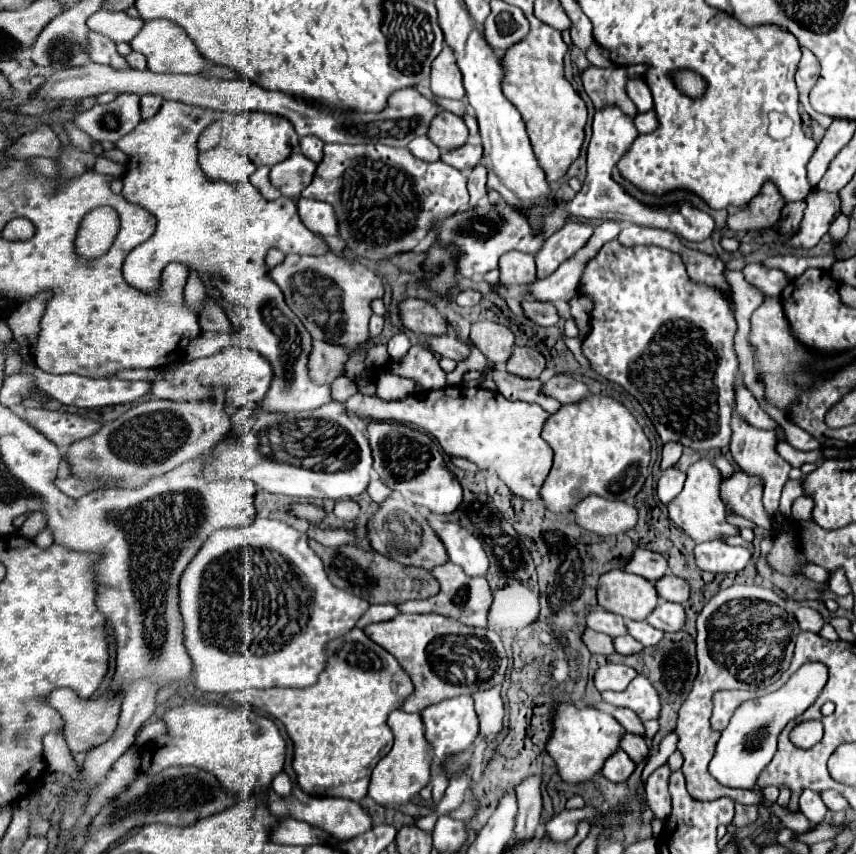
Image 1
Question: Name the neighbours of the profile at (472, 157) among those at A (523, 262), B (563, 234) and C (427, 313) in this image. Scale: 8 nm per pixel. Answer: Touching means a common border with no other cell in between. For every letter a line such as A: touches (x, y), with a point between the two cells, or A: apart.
A: apart
B: apart
C: apart

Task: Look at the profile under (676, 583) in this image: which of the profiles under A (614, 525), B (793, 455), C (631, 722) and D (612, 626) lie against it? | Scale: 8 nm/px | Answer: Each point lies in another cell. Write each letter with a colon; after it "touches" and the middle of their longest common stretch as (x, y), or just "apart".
A: apart
B: apart
C: apart
D: apart

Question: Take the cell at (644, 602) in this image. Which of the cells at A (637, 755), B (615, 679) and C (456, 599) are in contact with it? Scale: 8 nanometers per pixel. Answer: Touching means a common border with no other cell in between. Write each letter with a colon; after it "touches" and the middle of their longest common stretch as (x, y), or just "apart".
A: apart
B: apart
C: apart

